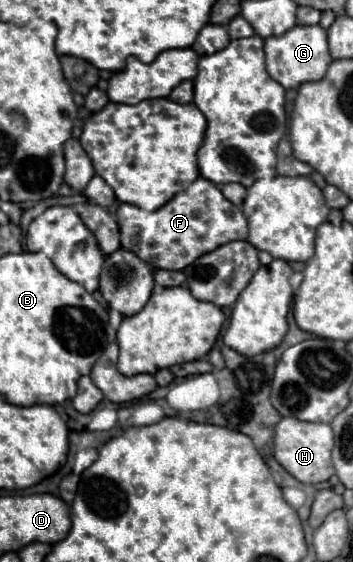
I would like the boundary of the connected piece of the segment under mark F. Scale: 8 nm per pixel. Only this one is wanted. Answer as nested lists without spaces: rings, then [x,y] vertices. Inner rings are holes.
[[[198,177],[158,211],[148,213],[134,205],[120,203],[116,217],[122,235],[122,247],[136,253],[142,261],[146,261],[154,269],[170,269],[170,271],[186,269],[200,255],[210,253],[224,243],[246,239],[248,235],[244,213],[236,209],[220,193],[220,189],[204,177]]]

